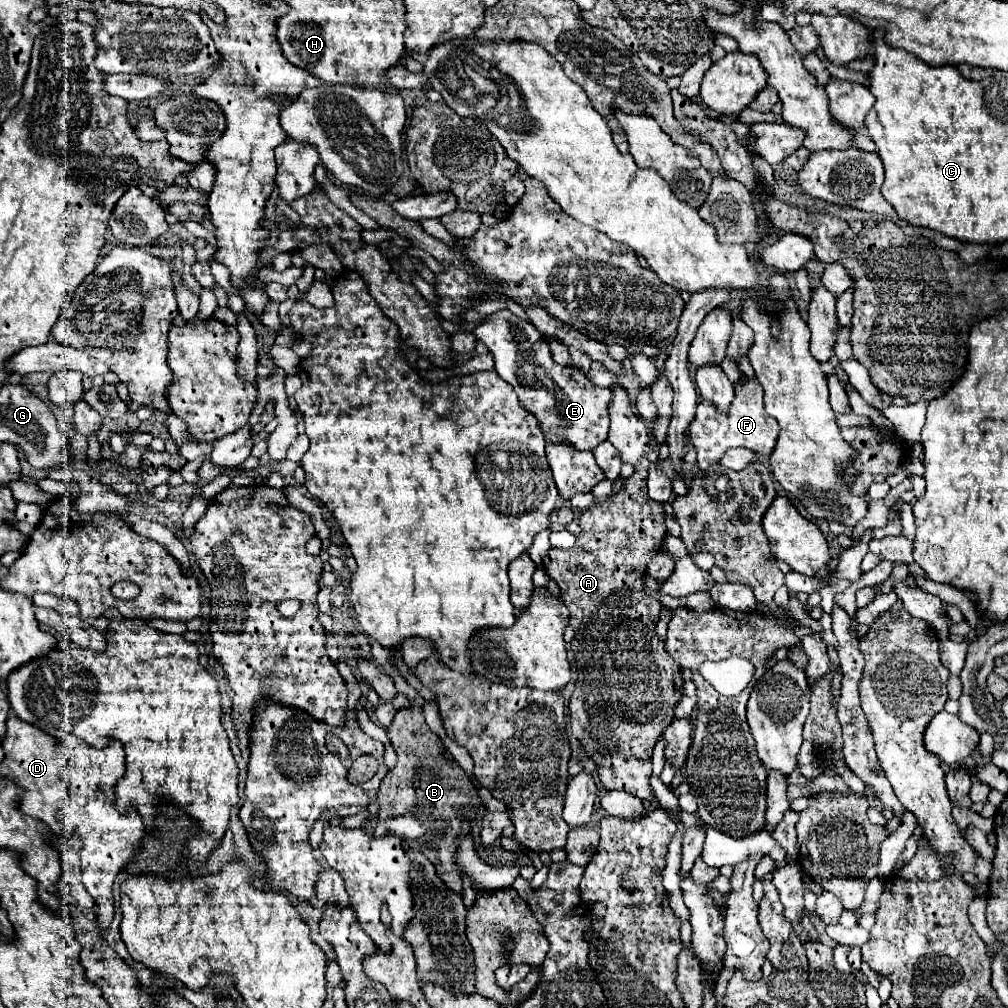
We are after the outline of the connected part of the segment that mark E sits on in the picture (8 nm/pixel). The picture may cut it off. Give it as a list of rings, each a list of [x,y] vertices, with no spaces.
[[[499,310],[481,320],[473,334],[489,348],[495,358],[497,374],[515,388],[521,406],[537,416],[541,430],[549,440],[569,442],[577,450],[593,450],[607,438],[607,404],[611,392],[595,386],[581,370],[575,372],[569,366],[555,364],[547,340],[531,322],[517,318],[509,310]]]

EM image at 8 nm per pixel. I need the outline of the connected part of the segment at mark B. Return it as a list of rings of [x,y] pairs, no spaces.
[[[413,704],[397,710],[391,726],[387,726],[387,736],[397,752],[397,764],[379,788],[377,802],[381,810],[377,814],[375,836],[385,832],[401,836],[407,848],[423,852],[437,866],[439,878],[451,890],[461,892],[461,874],[455,870],[455,846],[459,846],[459,838],[467,830],[473,830],[477,818],[485,818],[487,806],[473,778],[443,754],[445,744],[427,726],[421,706]]]

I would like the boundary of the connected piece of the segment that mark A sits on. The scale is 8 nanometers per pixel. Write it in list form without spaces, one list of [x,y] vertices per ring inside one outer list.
[[[647,468],[635,470],[617,494],[593,504],[577,520],[581,526],[579,544],[569,550],[551,548],[543,558],[545,572],[561,588],[561,600],[571,612],[569,626],[575,630],[569,650],[577,666],[575,692],[569,700],[571,730],[585,752],[597,762],[601,784],[607,790],[631,792],[657,808],[659,802],[655,802],[649,784],[651,754],[659,734],[671,724],[675,704],[683,696],[683,678],[679,666],[675,668],[665,644],[655,634],[661,602],[647,596],[643,586],[647,564],[659,552],[667,534],[663,506],[647,494]]]

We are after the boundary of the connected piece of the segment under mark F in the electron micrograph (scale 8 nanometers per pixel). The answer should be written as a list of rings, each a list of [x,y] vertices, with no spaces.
[[[755,376],[739,378],[739,382],[735,384],[735,398],[727,414],[719,414],[719,410],[715,410],[711,402],[701,400],[697,404],[695,418],[689,426],[689,438],[691,444],[697,448],[699,468],[707,470],[711,464],[717,464],[729,448],[737,448],[737,446],[751,448],[761,456],[769,456],[775,446],[775,438],[779,436],[779,424],[771,420],[773,418],[767,416],[763,410],[763,386],[759,386],[759,380]]]

